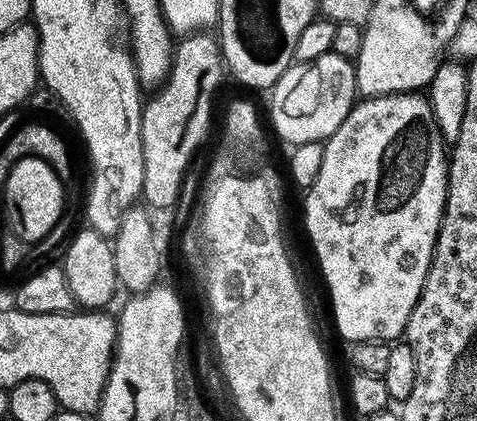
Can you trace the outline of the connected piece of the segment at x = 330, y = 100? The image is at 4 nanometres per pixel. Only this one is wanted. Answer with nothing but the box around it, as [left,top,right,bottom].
[269,51,357,146]

